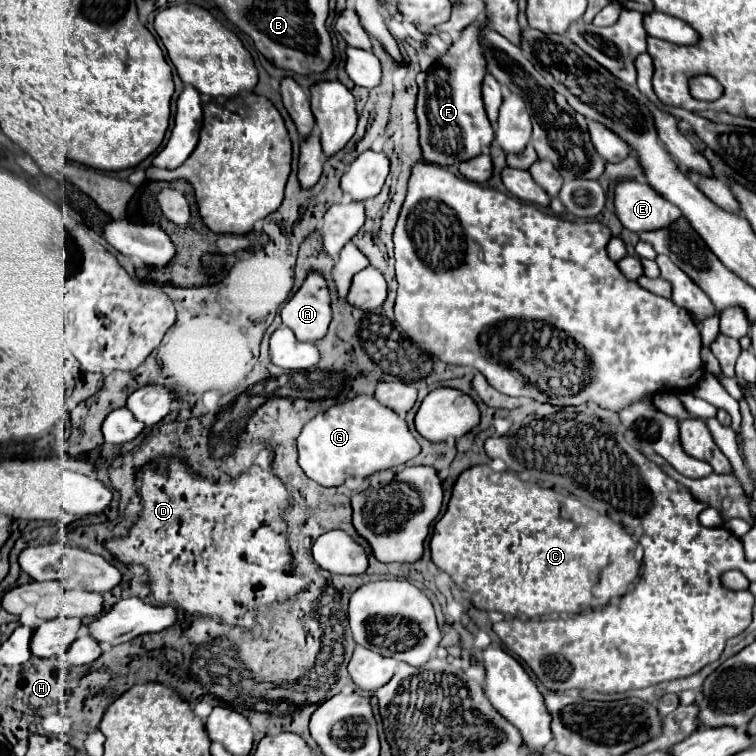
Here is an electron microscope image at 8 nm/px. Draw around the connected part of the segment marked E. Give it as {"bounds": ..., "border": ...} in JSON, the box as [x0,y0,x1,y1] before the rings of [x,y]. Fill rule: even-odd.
{"bounds":[615,180,681,232],"border":[[[623,180],[615,188],[615,210],[631,232],[669,228],[681,218],[681,210],[661,198],[653,188],[635,180]]]}

